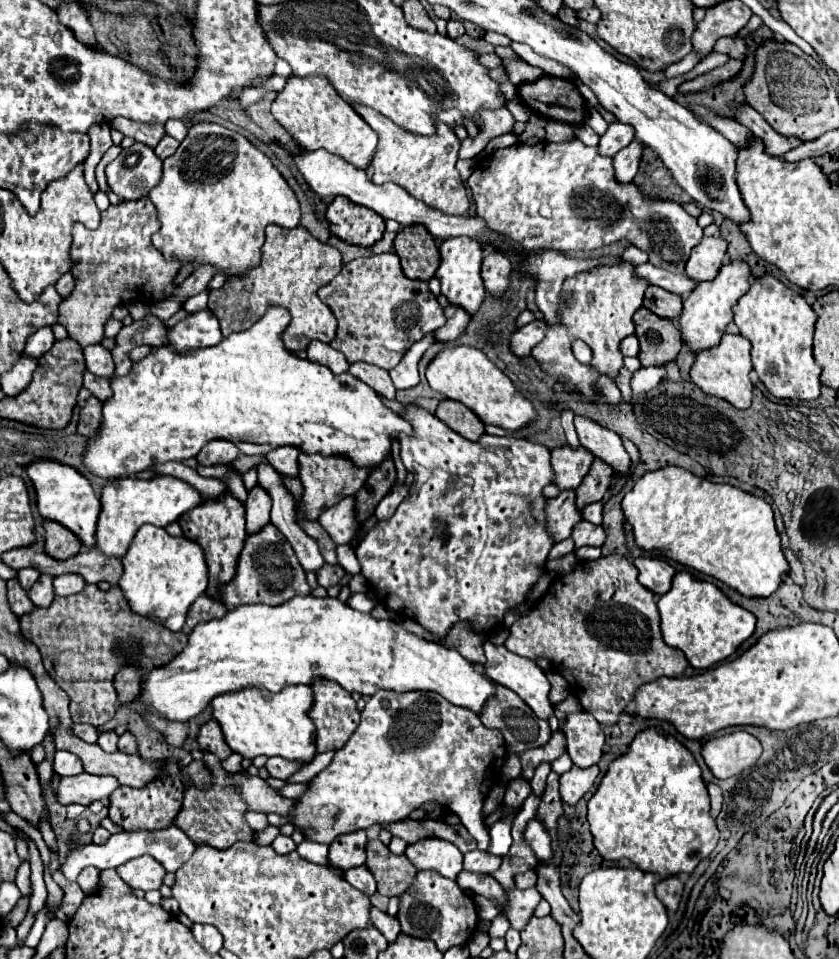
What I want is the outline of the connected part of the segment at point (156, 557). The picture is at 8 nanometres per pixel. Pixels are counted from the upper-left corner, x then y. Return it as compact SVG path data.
M144 524L136 532L130 548L120 562L124 566L124 572L118 586L124 592L128 606L132 606L132 612L156 618L164 628L180 632L184 628L190 604L198 596L202 596L208 586L208 572L202 548L196 546L196 542L186 540L184 536L174 538L164 528Z

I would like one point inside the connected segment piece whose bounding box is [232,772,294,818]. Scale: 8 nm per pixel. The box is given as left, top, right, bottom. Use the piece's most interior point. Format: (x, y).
(261, 798)

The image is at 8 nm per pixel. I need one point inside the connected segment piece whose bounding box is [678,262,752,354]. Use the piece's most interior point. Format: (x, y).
(707, 311)

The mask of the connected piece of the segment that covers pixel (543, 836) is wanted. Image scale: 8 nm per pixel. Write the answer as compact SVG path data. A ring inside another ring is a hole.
M530 820L524 832L526 840L530 842L534 854L538 860L548 860L552 858L552 840L548 836L548 832L544 830L544 826L538 820Z

